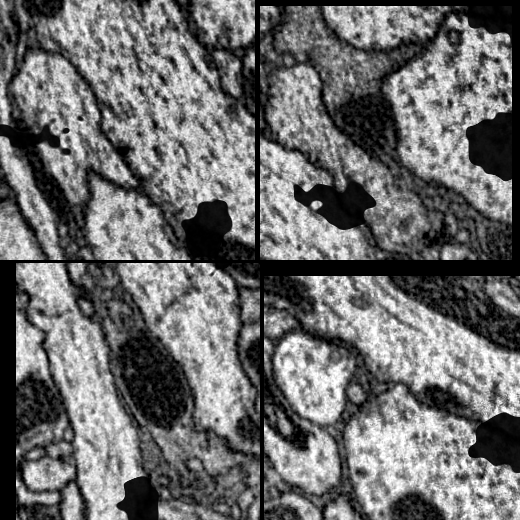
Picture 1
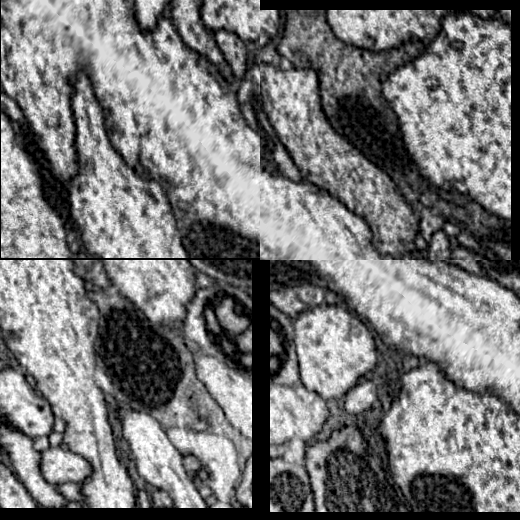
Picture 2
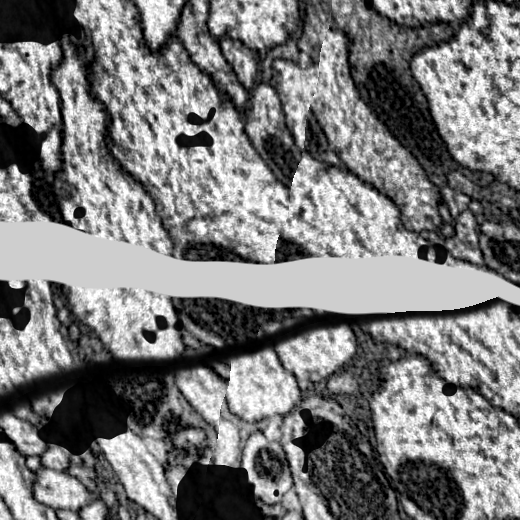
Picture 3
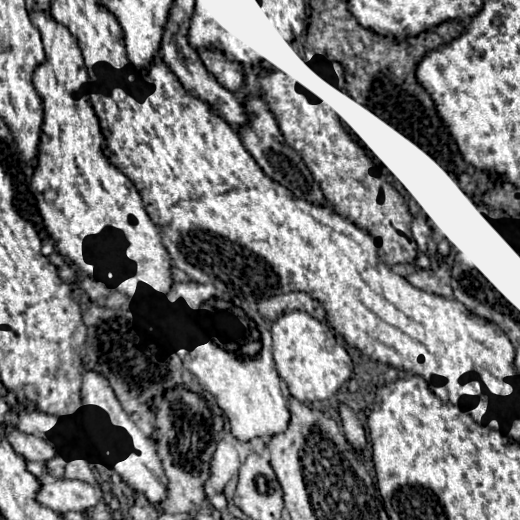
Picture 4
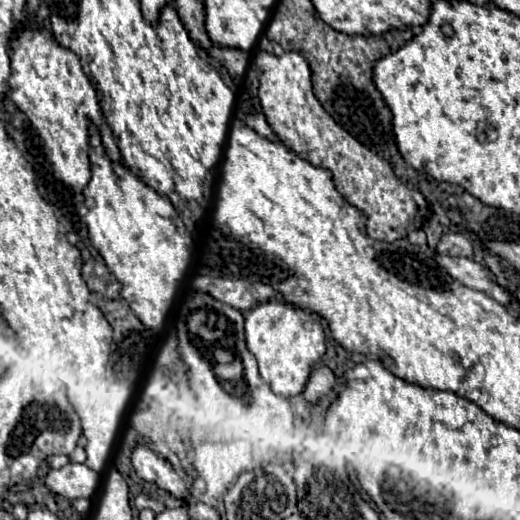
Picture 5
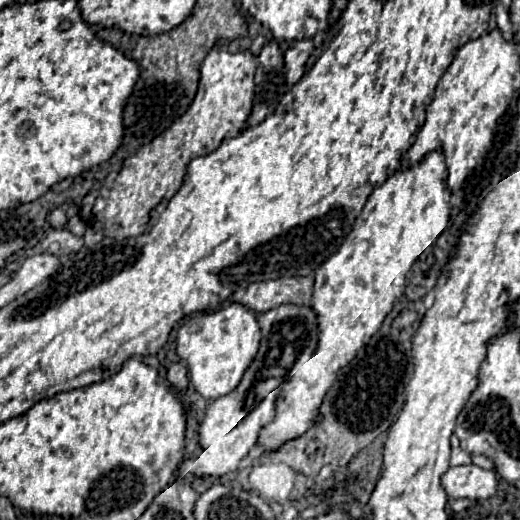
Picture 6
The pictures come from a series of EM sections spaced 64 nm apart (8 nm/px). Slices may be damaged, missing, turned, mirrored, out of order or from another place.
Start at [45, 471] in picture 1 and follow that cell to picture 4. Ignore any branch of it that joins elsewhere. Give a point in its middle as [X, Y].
[64, 496]

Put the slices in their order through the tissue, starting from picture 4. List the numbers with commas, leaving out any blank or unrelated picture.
4, 3, 2, 5, 6, 1

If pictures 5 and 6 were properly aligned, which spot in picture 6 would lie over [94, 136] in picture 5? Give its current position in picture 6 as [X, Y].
[445, 122]

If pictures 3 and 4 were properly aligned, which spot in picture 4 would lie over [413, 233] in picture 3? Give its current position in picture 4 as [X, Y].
[387, 265]

